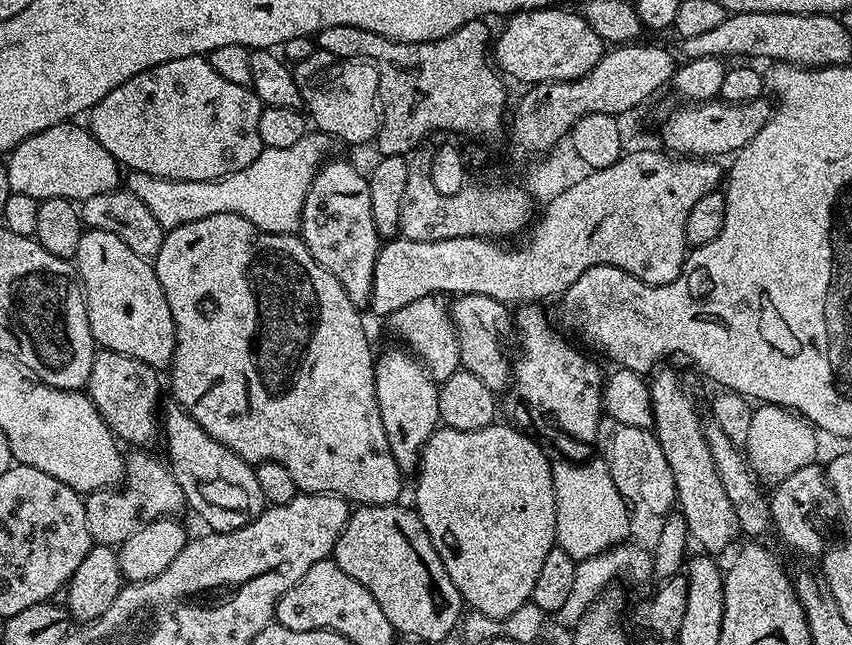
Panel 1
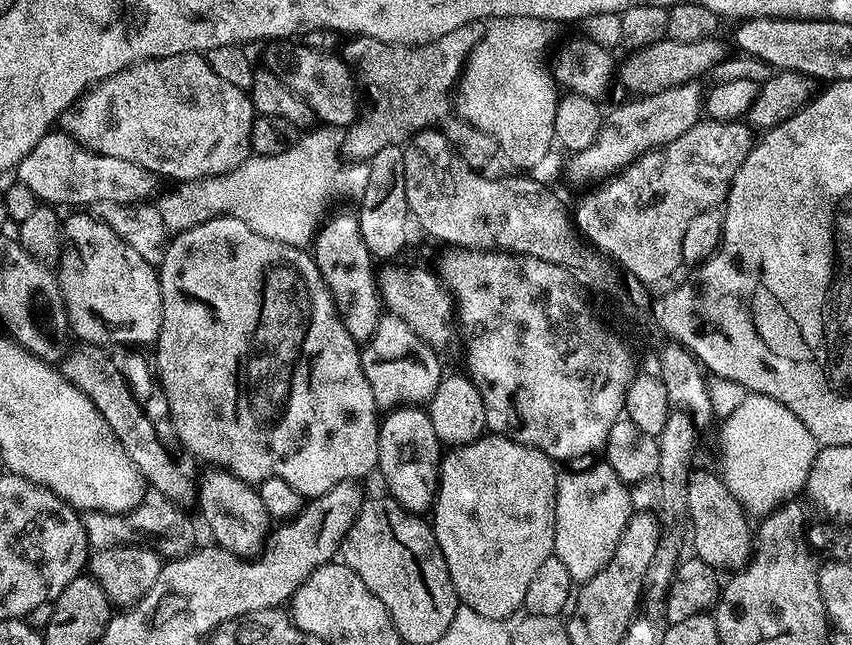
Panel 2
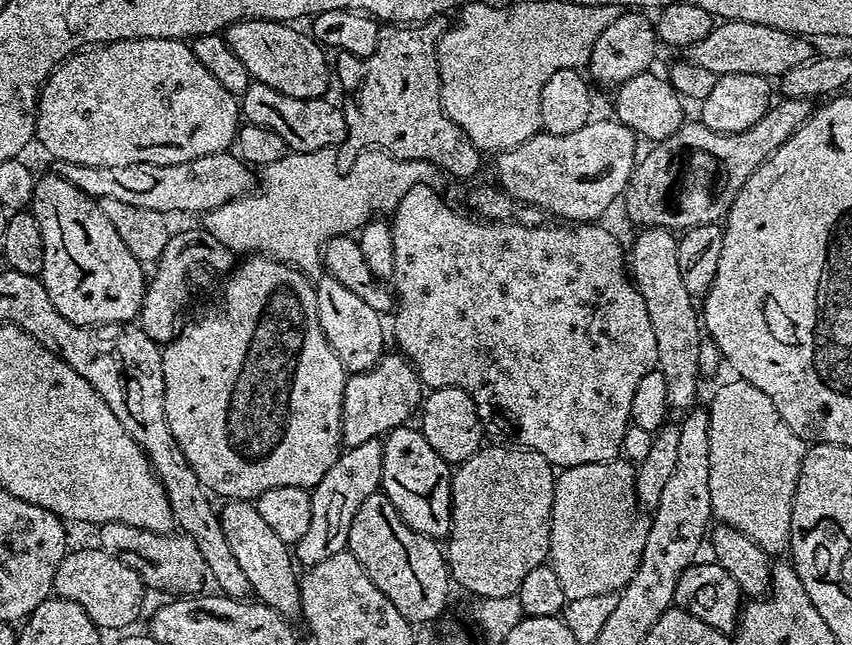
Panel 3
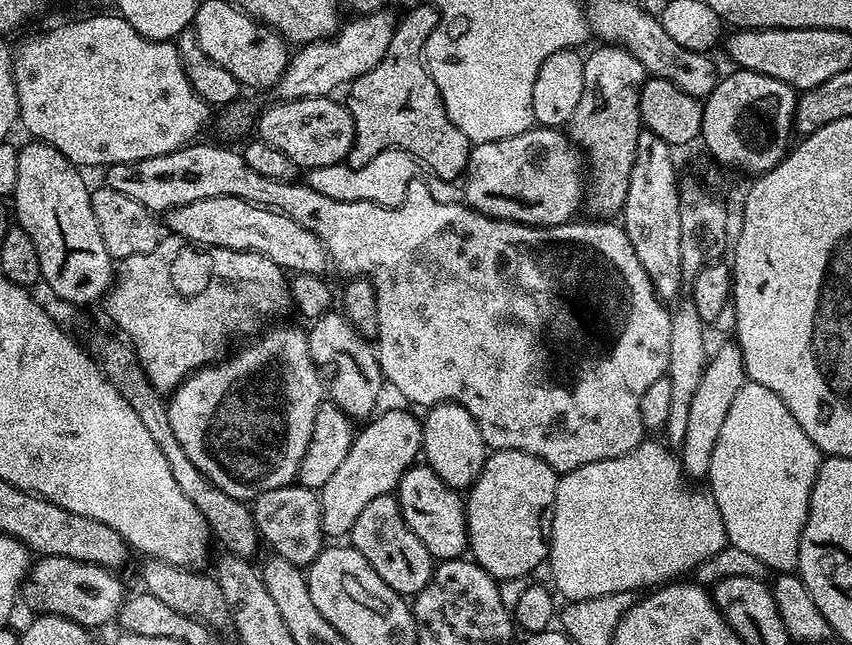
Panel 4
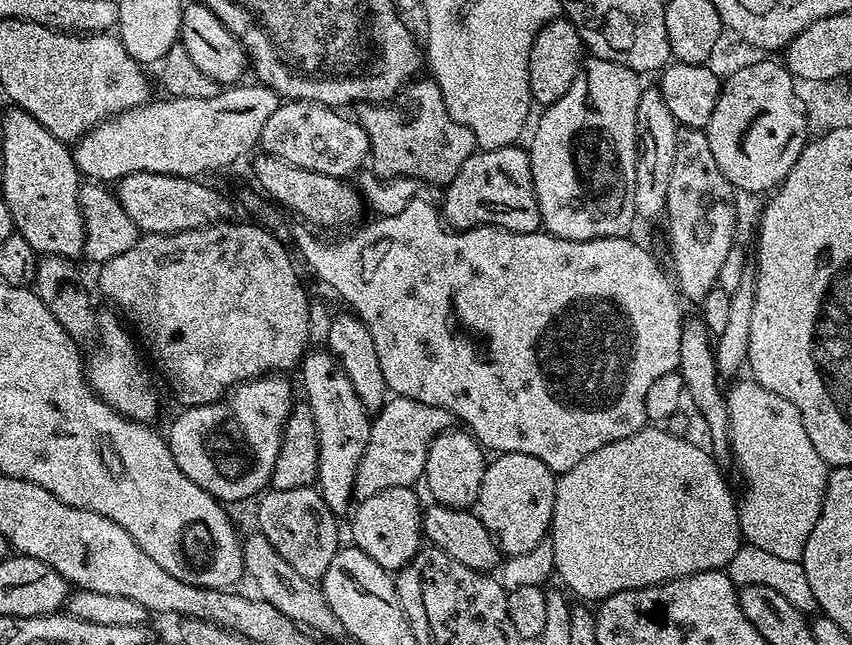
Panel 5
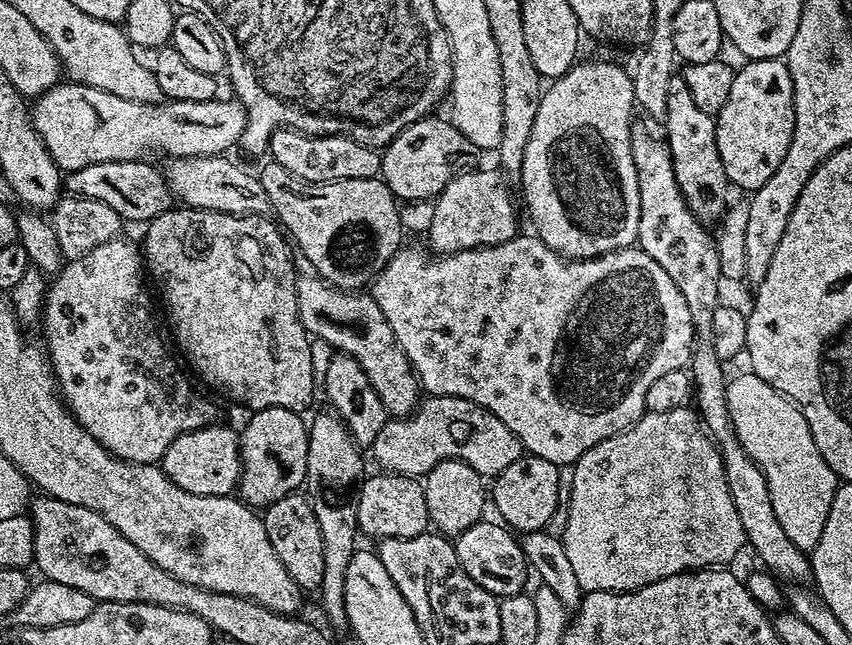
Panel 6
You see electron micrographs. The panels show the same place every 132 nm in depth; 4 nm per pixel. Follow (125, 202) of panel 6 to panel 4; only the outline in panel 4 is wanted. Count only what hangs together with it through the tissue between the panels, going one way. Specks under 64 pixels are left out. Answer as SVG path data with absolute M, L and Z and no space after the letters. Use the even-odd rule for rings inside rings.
M198 198L198 202L186 202L177 208L171 208L163 213L163 223L168 223L167 231L173 236L180 236L183 240L189 240L192 244L207 246L209 248L229 248L230 250L242 250L243 252L257 252L268 256L279 268L289 273L302 273L319 276L330 268L328 253L324 251L324 245L310 230L298 226L294 218L286 218L281 212L275 212L269 208L259 208L257 204L246 202L242 198Z

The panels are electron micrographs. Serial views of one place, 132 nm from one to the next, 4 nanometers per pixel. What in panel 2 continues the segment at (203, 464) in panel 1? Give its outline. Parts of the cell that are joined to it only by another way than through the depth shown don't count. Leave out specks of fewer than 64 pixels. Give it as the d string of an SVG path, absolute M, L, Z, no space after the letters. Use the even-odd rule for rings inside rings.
M223 470L209 471L209 476L203 477L198 488L198 509L204 515L204 520L208 523L208 528L212 531L212 536L219 547L227 552L232 552L238 558L256 558L264 551L266 541L270 536L270 518L266 514L266 506L262 506L262 498L259 491L253 485L247 484L244 480L239 480L236 476L231 476L229 472Z

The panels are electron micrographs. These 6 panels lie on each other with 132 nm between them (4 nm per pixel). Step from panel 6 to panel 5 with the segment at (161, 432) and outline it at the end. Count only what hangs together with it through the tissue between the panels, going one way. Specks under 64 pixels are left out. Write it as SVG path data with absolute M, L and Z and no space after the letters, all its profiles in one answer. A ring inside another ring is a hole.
M101 311L98 316L98 341L100 345L86 360L88 384L96 391L103 404L108 404L115 412L126 418L141 422L152 422L160 412L160 396L147 367L134 368L134 350L138 347L133 333L122 323L115 311ZM121 324L121 325L120 325ZM124 328L125 329L124 329ZM128 332L129 333L128 333ZM133 340L133 341L132 341Z

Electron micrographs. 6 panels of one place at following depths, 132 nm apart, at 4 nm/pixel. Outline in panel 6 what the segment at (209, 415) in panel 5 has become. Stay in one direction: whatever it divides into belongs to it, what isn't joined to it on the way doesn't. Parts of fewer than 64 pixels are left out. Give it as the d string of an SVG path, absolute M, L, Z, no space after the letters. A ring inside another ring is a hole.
M217 422L209 428L187 432L170 442L170 450L166 450L158 464L170 478L170 482L174 482L174 486L182 486L184 492L199 496L230 496L237 491L240 482L240 442L237 433L223 428L222 424Z

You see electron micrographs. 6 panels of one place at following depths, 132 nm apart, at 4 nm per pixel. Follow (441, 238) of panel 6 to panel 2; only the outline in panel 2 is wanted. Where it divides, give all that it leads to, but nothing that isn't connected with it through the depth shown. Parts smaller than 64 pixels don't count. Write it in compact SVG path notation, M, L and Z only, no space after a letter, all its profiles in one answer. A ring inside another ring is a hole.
M695 83L680 84L676 88L667 88L653 96L632 98L629 104L616 108L612 112L612 124L601 127L596 140L586 150L575 153L568 164L568 172L584 184L587 180L604 182L624 171L639 156L645 156L653 148L662 148L674 142L690 126L694 126L702 116L702 92Z

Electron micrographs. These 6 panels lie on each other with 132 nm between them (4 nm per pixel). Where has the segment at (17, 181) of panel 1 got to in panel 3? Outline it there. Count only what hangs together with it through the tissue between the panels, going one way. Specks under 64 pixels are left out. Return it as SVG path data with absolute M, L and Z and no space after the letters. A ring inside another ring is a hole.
M231 151L206 154L190 162L174 166L157 164L131 164L130 166L78 166L61 163L59 175L64 176L78 190L95 198L118 198L118 202L130 202L130 206L142 206L146 210L172 212L197 212L203 214L218 206L226 206L254 188L253 169Z

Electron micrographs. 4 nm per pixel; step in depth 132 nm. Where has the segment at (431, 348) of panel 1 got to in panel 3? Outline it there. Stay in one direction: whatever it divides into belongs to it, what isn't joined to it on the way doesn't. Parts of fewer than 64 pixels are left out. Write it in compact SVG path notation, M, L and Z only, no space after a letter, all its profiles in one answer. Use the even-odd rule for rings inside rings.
M385 354L369 372L349 375L342 398L342 444L345 449L362 446L362 442L380 440L394 428L409 423L422 404L420 376L412 361L403 354Z

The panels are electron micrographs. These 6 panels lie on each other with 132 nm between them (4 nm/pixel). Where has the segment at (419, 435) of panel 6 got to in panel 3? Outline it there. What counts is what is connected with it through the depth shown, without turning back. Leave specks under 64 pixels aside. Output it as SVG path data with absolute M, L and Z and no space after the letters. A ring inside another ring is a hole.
M380 440L362 442L362 446L341 451L334 466L330 466L330 470L326 470L316 487L311 489L310 530L306 530L306 534L302 534L302 538L294 546L295 559L301 565L304 563L305 569L313 568L318 562L326 562L326 558L347 549L350 522L354 522L358 506L362 506L362 502L370 498L370 494L381 491L383 462L384 445Z

